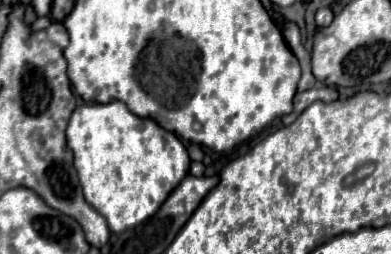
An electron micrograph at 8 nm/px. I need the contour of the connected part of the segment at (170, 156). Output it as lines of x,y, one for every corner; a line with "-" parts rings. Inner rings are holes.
108,102
108,104
82,104
74,110
68,128
66,128
68,146
74,152
74,168
78,170
80,186
84,190
86,202
106,218
108,228
112,232
124,232
128,228
138,226
168,198
168,194
180,184
180,180
190,170
190,158
184,144
178,140
174,132
164,130
154,120
134,116
124,102

